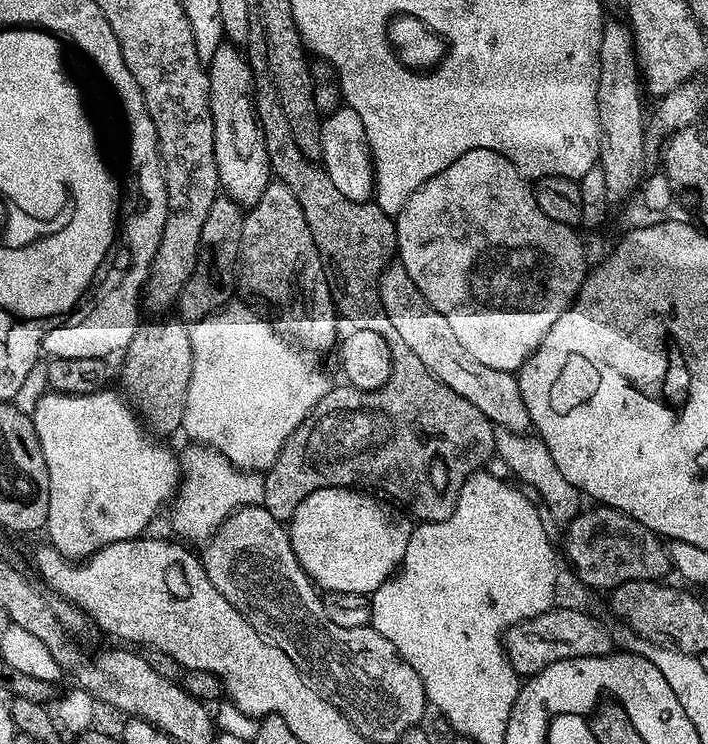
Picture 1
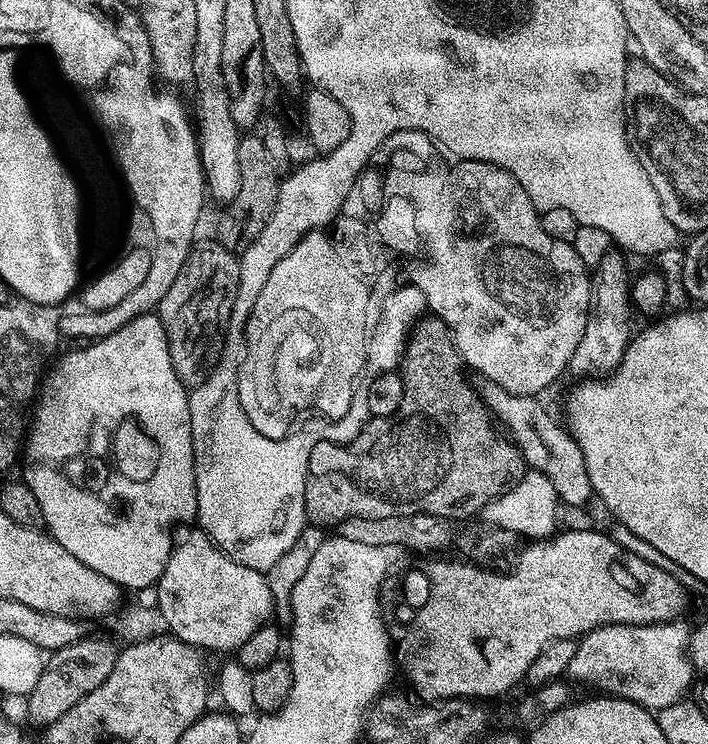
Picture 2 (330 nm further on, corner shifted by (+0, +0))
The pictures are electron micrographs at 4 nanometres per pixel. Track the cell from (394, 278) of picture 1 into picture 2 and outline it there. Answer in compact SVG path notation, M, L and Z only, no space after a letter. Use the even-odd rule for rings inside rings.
M481 379L478 384L484 405L498 421L499 427L510 437L522 455L525 465L531 471L541 472L550 478L550 486L554 486L557 497L564 500L572 508L580 508L588 499L593 499L590 474L586 474L586 458L582 458L582 450L563 423L560 424L539 404L536 396L512 396L502 386Z

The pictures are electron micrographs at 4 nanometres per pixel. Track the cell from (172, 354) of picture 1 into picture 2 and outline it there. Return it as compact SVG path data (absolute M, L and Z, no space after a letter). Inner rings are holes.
M215 238L197 239L178 278L174 278L170 290L166 290L158 305L158 315L162 330L166 330L174 374L178 374L186 386L201 384L209 371L208 340L225 339L239 277L240 261L233 249L222 246Z

